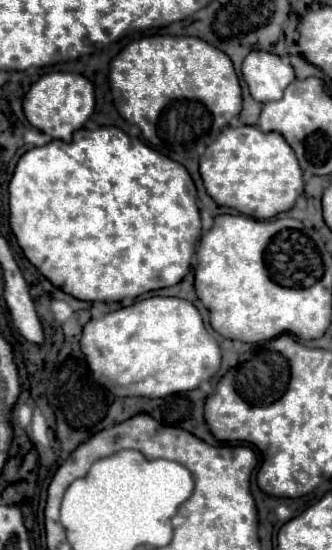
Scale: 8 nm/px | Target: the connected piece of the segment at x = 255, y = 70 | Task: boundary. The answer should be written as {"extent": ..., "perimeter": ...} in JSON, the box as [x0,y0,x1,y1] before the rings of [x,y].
{"extent":[242,52,294,102],"perimeter":[[[250,52],[242,64],[242,76],[258,102],[280,100],[284,88],[294,80],[294,68],[270,52]]]}

